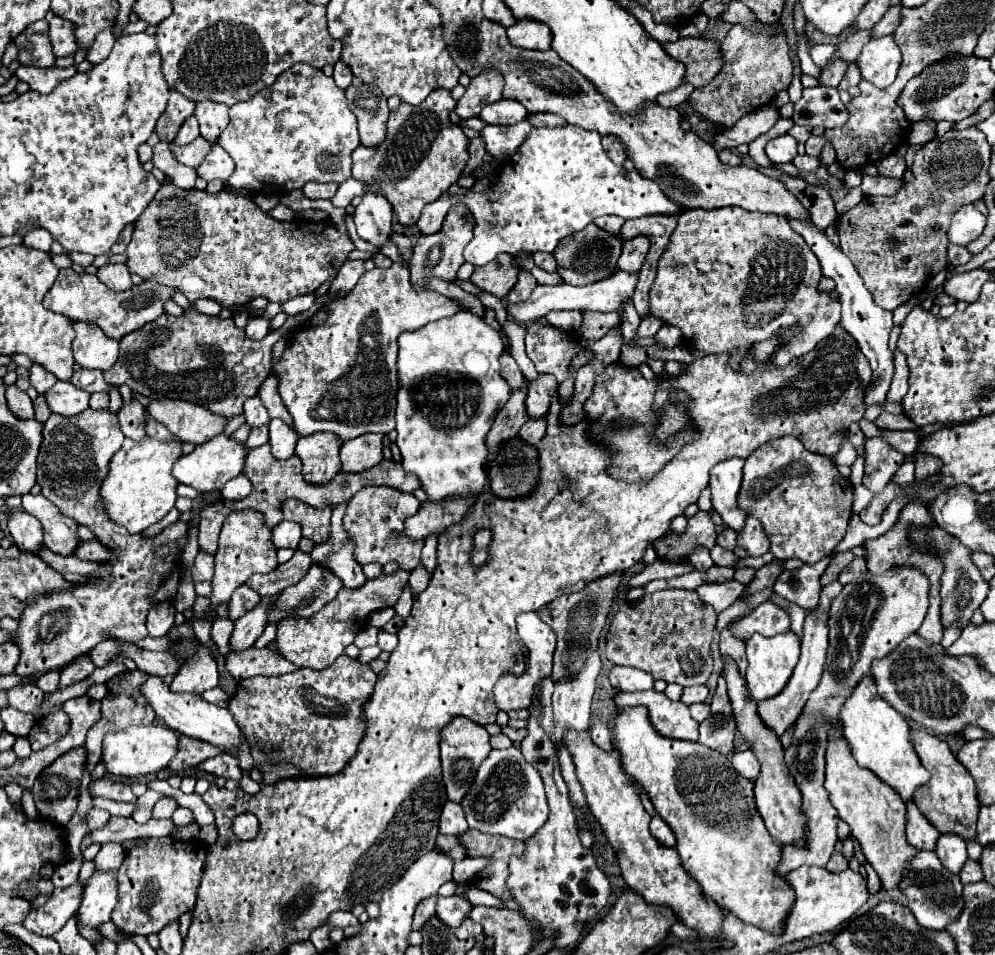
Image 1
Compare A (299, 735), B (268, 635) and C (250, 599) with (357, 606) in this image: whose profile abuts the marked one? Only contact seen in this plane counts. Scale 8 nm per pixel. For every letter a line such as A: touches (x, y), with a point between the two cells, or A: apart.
A: touches (323, 667)
B: touches (276, 631)
C: apart

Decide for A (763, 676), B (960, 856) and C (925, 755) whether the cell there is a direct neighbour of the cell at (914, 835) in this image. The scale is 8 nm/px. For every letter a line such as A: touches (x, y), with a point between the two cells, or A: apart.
A: apart
B: touches (936, 841)
C: touches (925, 816)

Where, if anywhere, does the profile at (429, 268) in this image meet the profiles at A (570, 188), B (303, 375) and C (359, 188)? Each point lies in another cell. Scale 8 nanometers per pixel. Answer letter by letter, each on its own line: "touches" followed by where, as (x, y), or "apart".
A: touches (444, 220)
B: touches (413, 283)
C: apart

